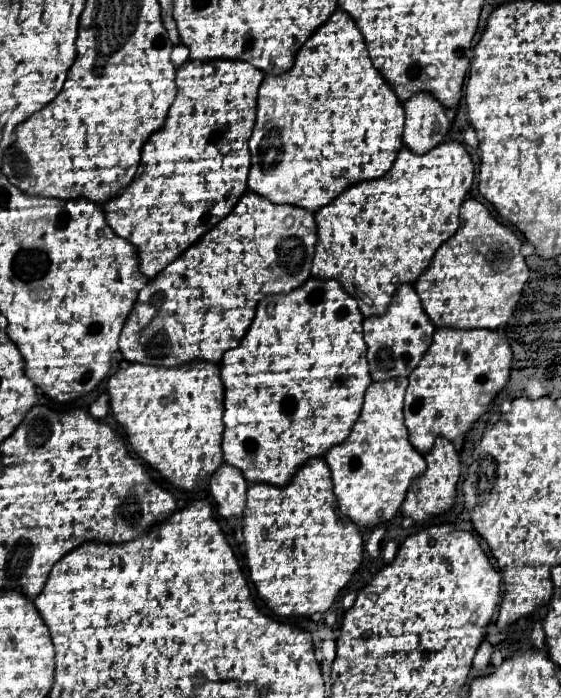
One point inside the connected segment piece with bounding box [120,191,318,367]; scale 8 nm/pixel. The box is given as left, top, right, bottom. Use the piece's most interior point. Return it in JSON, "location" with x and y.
{"location":[200,306]}

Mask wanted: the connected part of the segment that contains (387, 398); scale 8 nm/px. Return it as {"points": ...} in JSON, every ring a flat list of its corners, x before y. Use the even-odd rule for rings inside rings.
{"points":[[402,377,372,383,366,389,364,407,350,437,332,447,324,457,332,471,338,507,358,527,376,527,390,521,400,509,412,479,426,471,426,461,408,441,408,429,404,425,402,407,406,387,408,379]]}

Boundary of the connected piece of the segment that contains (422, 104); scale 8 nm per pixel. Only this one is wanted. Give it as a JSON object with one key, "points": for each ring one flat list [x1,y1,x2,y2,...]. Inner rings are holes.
{"points":[[428,93,414,95,404,103,406,111,406,125,404,125,404,145,424,155,426,151,434,149,438,143,444,141,448,133,448,117,446,109]]}

